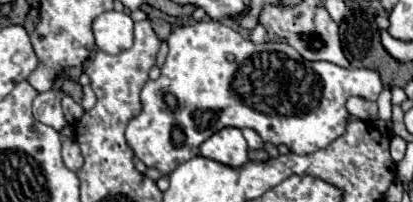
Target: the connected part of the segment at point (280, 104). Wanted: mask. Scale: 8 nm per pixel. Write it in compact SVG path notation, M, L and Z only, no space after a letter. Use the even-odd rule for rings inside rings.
M211 19L173 29L167 43L169 55L161 67L161 77L143 85L141 111L127 125L127 143L135 157L147 167L159 169L165 177L169 177L177 165L199 155L199 145L223 127L251 127L263 141L273 145L283 143L297 155L313 153L345 133L349 115L345 101L351 95L375 101L383 91L381 77L379 73L373 73L373 69L343 69L325 61L307 61L283 43L275 45L265 41L255 45L249 39L243 39L235 29ZM235 75L241 75L241 85L237 87Z

